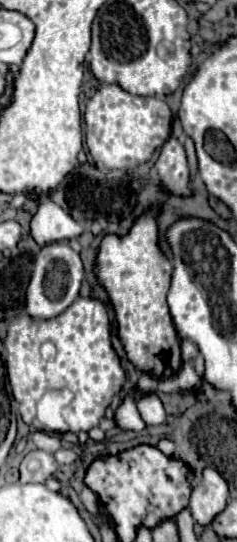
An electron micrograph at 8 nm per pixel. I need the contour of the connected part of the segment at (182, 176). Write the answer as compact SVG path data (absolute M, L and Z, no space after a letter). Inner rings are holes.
M169 137L163 143L161 155L159 155L157 163L155 163L155 169L163 177L163 185L171 193L175 193L175 195L191 195L189 167L187 167L185 149L175 137Z

